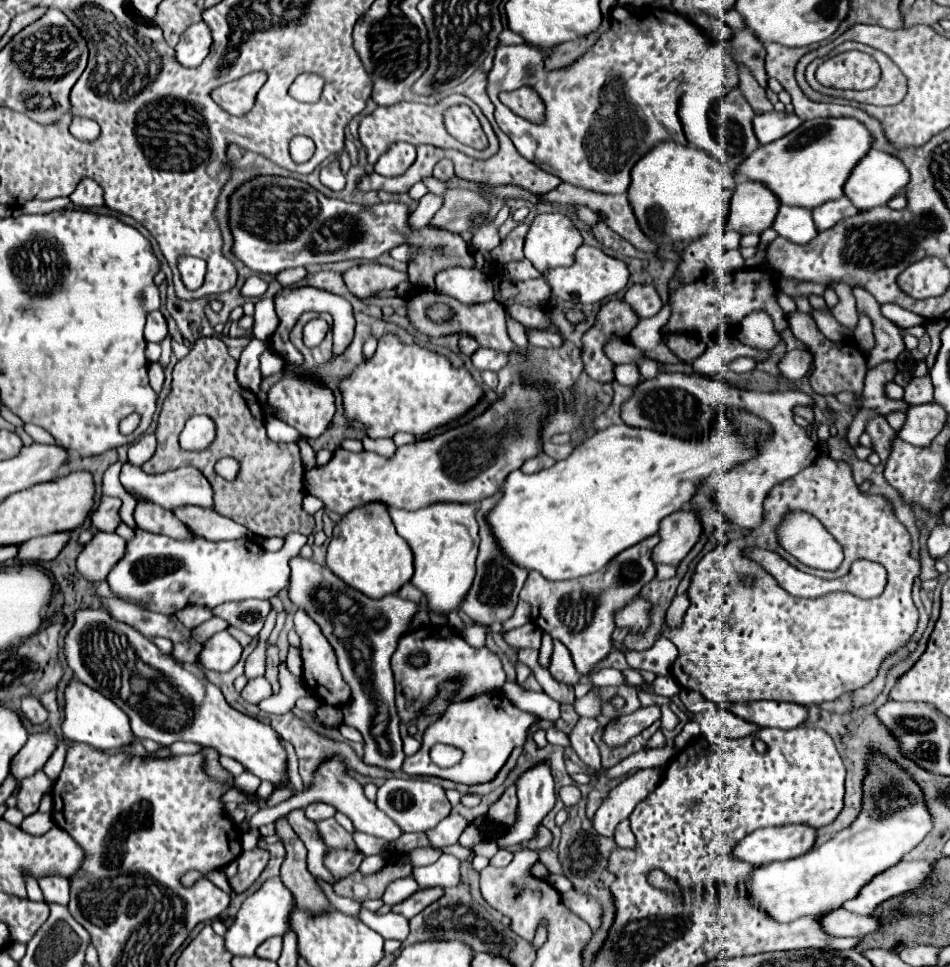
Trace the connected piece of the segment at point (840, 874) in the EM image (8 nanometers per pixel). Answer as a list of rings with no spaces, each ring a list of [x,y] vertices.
[[[888,760],[878,762],[864,782],[862,812],[846,830],[798,858],[756,868],[744,882],[744,892],[756,908],[776,922],[832,912],[854,898],[876,874],[898,864],[904,854],[924,840],[930,828],[930,812],[914,780]]]

